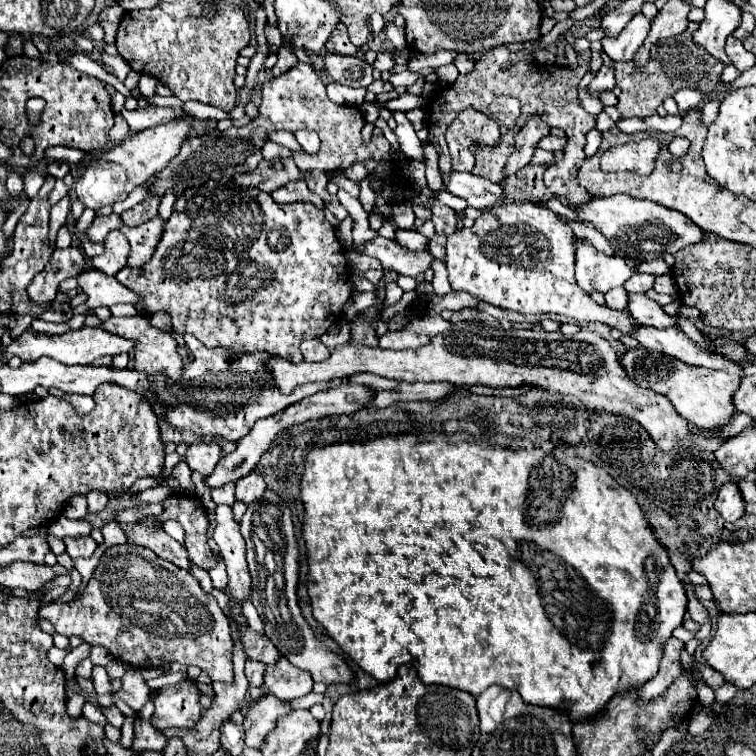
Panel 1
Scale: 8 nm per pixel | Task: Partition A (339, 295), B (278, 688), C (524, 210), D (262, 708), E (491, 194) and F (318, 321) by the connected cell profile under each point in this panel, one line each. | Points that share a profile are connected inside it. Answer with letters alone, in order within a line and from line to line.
A F
B
C
D
E

